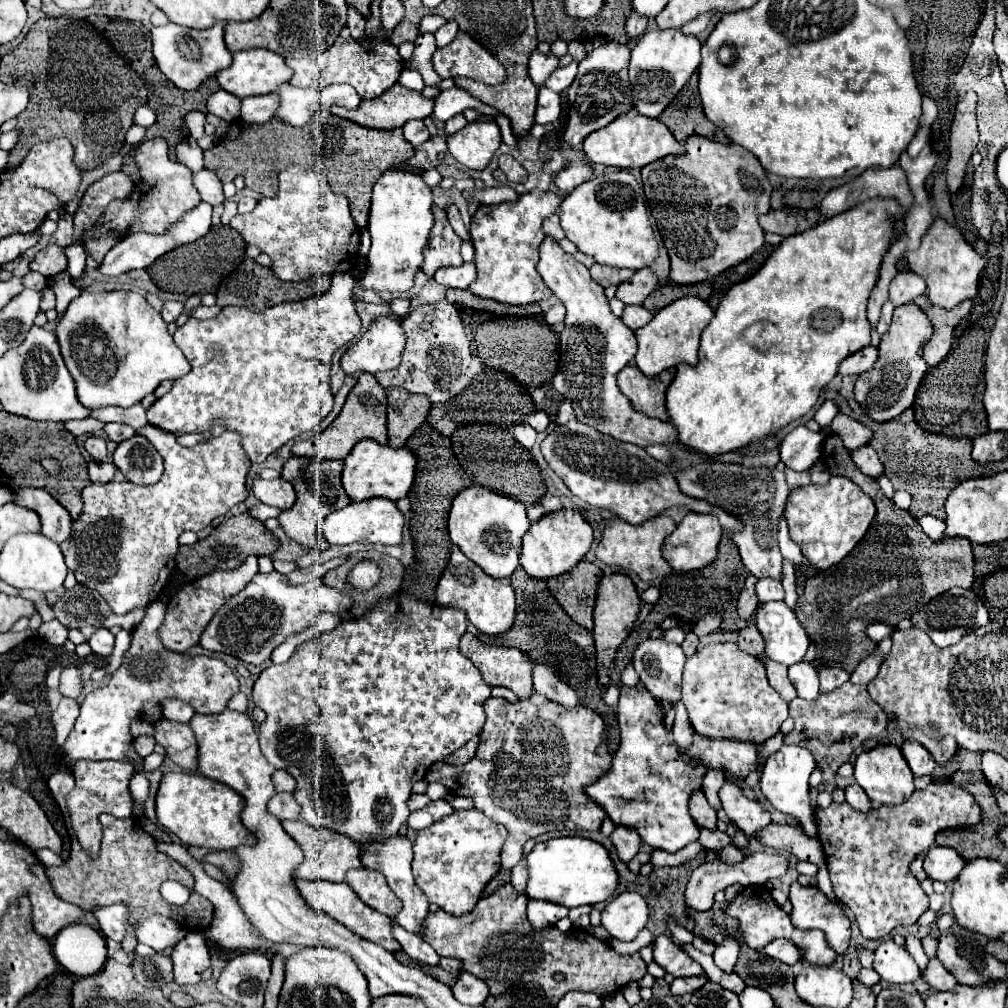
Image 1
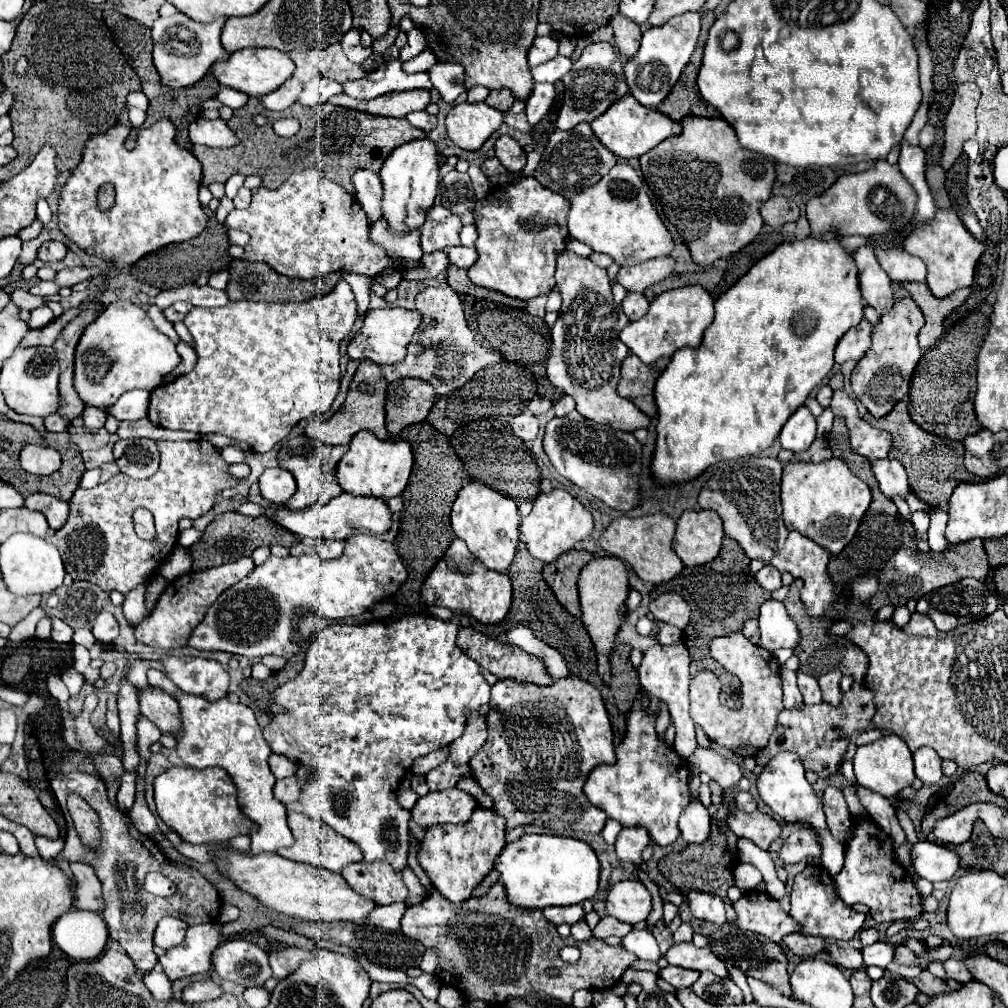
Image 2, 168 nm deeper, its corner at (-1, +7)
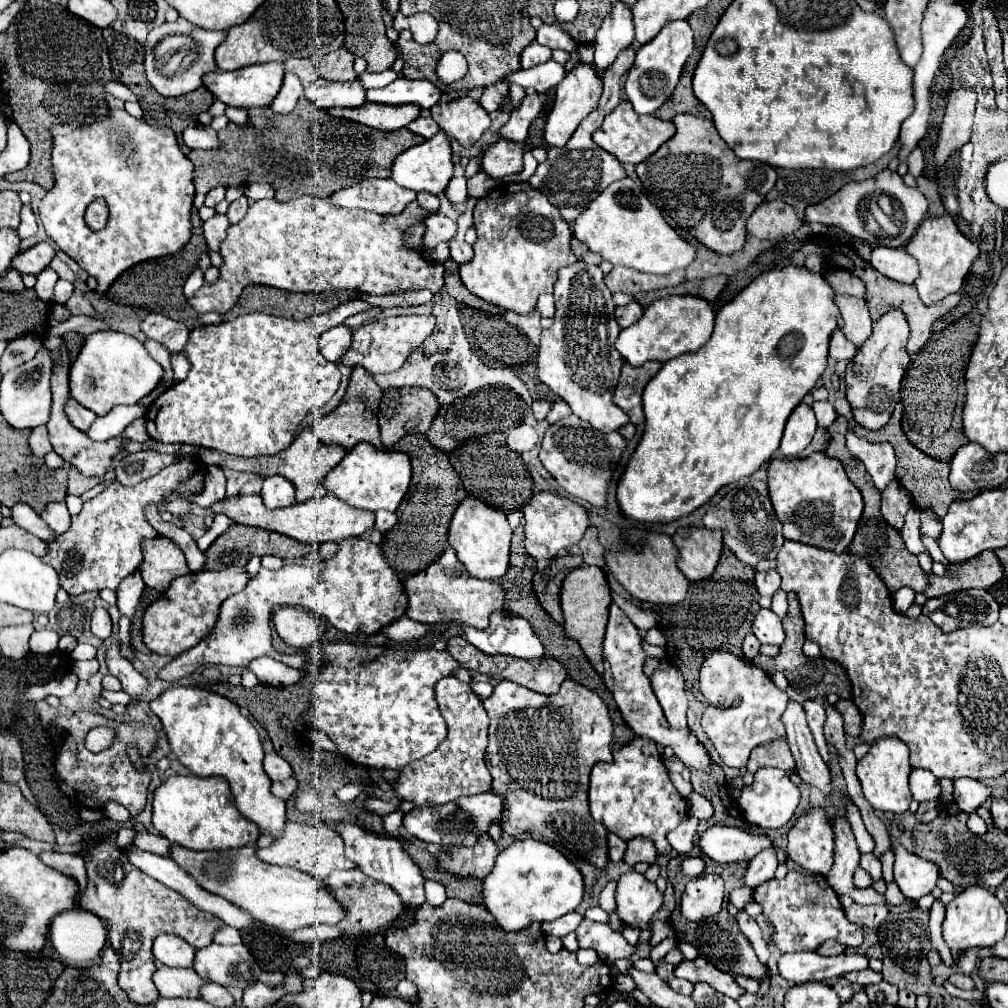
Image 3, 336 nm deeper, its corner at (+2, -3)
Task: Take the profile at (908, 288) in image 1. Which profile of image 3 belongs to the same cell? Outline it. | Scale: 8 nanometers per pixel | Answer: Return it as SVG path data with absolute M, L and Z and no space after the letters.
M873 247L871 253L871 265L887 275L889 279L895 279L899 283L915 283L919 277L919 265L917 259L911 257L905 249L891 249L891 247Z

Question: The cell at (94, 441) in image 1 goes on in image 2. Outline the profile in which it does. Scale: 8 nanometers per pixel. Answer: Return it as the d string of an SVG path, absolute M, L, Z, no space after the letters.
M86 405L86 409L84 409L84 429L88 433L96 433L104 427L104 423L106 423L106 413L98 407Z

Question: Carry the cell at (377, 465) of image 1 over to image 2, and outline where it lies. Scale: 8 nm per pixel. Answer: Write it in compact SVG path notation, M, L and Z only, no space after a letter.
M360 431L352 437L348 453L340 459L336 477L340 487L352 495L376 495L390 499L402 495L412 471L412 449L406 441L380 441L370 431Z

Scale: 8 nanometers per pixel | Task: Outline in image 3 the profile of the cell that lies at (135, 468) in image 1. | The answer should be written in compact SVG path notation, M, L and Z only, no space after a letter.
M159 451L131 453L117 465L117 481L123 485L137 485L143 479L157 475L161 469L171 465L179 455L165 455Z

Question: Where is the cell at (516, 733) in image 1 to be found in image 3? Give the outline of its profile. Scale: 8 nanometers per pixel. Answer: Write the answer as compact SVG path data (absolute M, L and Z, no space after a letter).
M571 679L563 681L557 695L541 695L517 683L501 681L493 689L493 695L483 701L483 705L491 719L485 761L493 777L493 793L505 795L507 805L505 819L501 821L503 831L509 835L529 833L541 841L557 841L579 859L595 865L597 869L605 869L609 863L609 831L605 825L591 819L587 801L589 773L593 769L593 763L611 759L613 723L603 699Z

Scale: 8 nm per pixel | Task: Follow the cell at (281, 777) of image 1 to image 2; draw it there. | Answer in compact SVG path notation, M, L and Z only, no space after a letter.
M270 755L270 771L274 773L276 779L286 779L286 777L294 777L296 775L296 763L288 761L286 757L280 755Z

